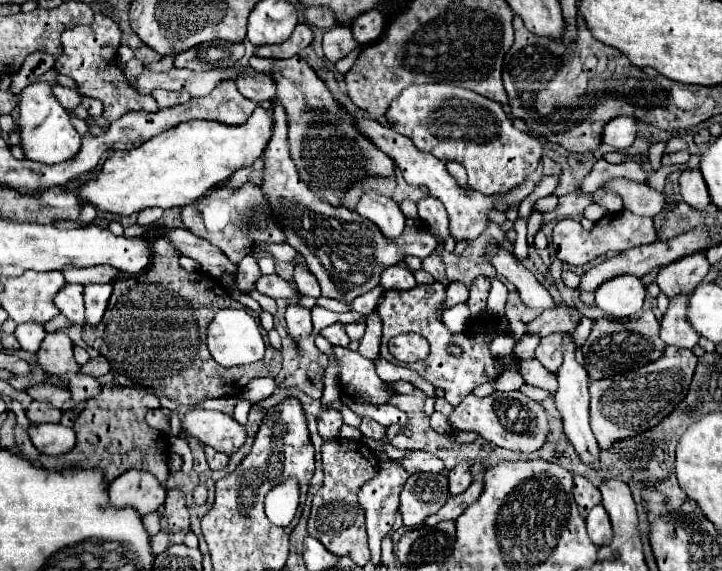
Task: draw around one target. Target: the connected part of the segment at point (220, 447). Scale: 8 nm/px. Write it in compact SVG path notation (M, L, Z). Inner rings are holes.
M190 410L184 416L184 432L198 438L202 444L212 446L218 452L232 454L236 452L244 440L244 426L238 424L230 414L218 410Z

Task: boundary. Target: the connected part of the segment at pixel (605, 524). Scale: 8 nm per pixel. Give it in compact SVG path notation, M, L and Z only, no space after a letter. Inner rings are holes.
M598 504L596 508L592 508L586 516L586 528L588 528L588 536L592 538L592 542L596 546L604 546L612 542L612 526L610 526L610 518L604 510L602 504Z

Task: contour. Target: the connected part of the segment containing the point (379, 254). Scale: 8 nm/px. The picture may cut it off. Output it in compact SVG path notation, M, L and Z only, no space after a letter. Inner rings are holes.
M274 100L272 104L274 116L274 136L264 150L264 178L258 188L264 192L270 210L278 216L278 224L284 232L286 242L304 256L310 272L318 278L324 296L332 296L336 300L352 302L356 296L370 292L378 286L380 272L388 266L398 264L404 254L412 254L418 258L426 258L438 246L432 234L424 232L424 228L408 226L406 228L406 246L404 242L390 242L384 240L380 230L370 222L364 220L358 212L352 212L344 206L334 208L322 202L314 192L300 182L298 172L292 164L288 142L286 142L286 114L282 100Z

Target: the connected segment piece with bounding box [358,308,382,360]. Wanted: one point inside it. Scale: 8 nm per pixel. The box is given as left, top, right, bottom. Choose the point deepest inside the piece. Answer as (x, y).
(371, 342)

